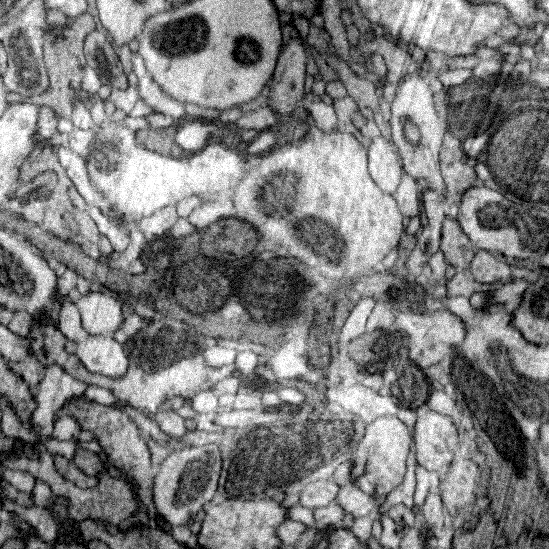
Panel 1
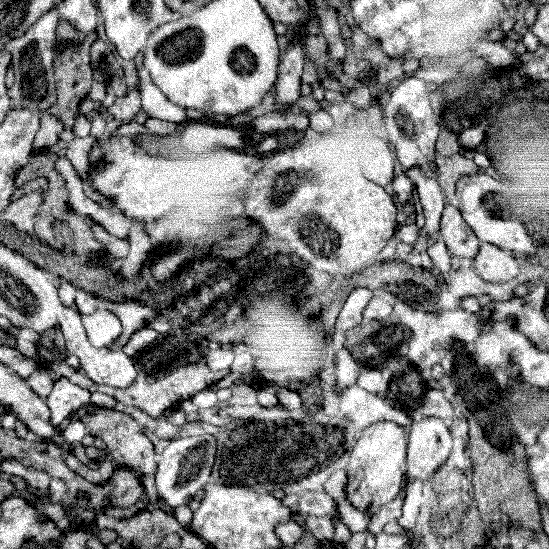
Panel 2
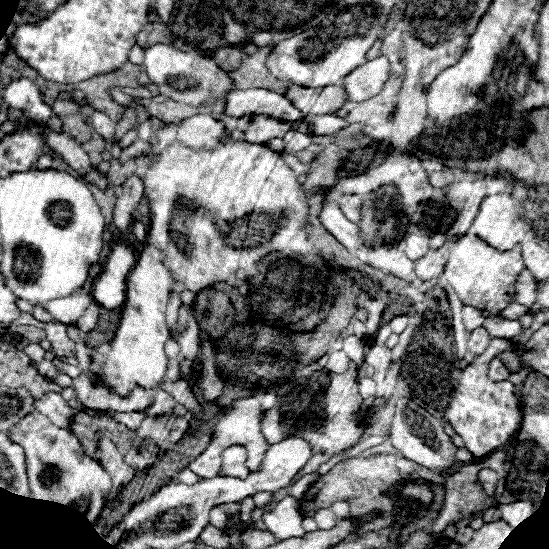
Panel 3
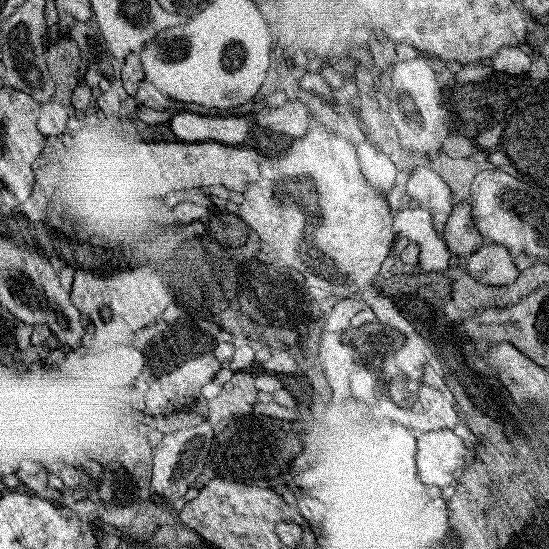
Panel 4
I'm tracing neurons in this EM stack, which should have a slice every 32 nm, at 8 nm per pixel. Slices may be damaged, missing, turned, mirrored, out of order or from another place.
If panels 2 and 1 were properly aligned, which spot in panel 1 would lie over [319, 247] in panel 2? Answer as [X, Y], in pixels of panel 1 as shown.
[327, 253]

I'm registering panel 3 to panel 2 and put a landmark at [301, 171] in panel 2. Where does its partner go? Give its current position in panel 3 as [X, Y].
[174, 217]

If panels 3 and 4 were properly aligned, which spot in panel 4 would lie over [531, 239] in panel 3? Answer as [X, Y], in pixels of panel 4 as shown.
[450, 496]

